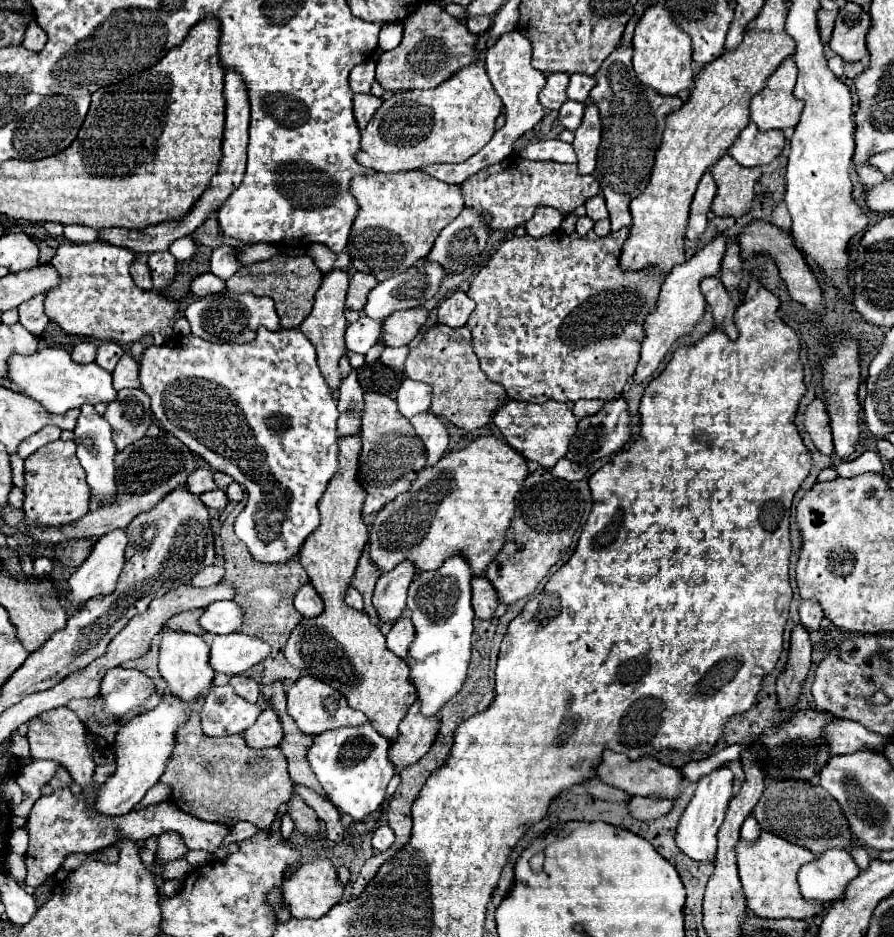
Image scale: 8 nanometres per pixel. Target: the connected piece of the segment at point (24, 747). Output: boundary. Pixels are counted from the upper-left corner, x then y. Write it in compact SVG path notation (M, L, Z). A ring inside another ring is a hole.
M17 732L13 734L13 742L11 742L11 752L19 758L29 758L29 744L27 744L27 738L21 738L17 736Z

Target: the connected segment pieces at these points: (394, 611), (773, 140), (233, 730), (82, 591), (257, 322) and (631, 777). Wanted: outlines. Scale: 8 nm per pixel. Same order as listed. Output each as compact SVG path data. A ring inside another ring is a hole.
M397 564L393 572L383 572L377 580L373 604L383 620L397 620L405 610L407 588L415 576L411 564Z
M753 122L733 142L729 154L743 166L763 166L775 160L785 148L785 136L781 130L761 132Z
M229 684L213 686L207 694L207 704L201 708L203 732L209 736L231 736L253 726L257 716L269 708L269 700L249 704L237 696Z
M117 528L113 532L107 532L105 536L101 536L97 540L97 544L93 546L91 556L69 578L67 598L73 602L73 606L81 606L89 598L95 598L99 594L103 596L103 594L109 594L109 592L115 590L117 578L119 578L119 574L123 570L123 564L125 564L125 548L127 548L127 542L129 542L127 540L127 534L121 528Z
M219 292L209 294L205 298L195 300L187 306L185 318L191 324L191 332L207 342L225 342L225 344L247 344L253 342L257 336L257 328L265 326L273 332L281 330L279 316L275 312L271 298L259 298L253 294L233 294L233 292Z
M605 750L603 752L603 762L597 768L597 776L605 784L615 786L615 788L621 788L621 790L625 790L631 796L637 796L637 794L649 796L649 794L653 794L657 798L669 798L669 800L679 798L679 794L683 790L681 784L685 784L683 782L685 778L681 776L681 772L677 768L665 766L659 760L655 760L655 758L641 758L641 760L633 762L625 754L617 754L617 752L611 752L611 750Z

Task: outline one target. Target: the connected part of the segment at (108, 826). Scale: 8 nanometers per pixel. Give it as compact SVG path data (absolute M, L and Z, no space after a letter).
M63 786L61 790L55 790L49 796L41 796L41 800L33 804L26 829L29 832L29 848L25 854L25 864L27 864L25 882L27 886L33 886L33 888L37 888L49 876L53 876L61 868L61 862L67 854L71 852L89 854L93 850L111 846L119 838L145 840L149 836L159 836L163 832L177 832L183 836L187 848L205 850L213 854L223 842L223 838L229 834L229 828L225 824L203 822L193 816L187 816L171 802L159 802L159 804L141 808L137 812L129 812L125 816L117 816L117 818L99 816L95 809L91 812L86 809L85 794L82 792L78 796L73 796L69 786Z

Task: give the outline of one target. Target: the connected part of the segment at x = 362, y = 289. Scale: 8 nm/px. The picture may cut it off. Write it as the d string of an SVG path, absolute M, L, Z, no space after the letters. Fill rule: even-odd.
M355 272L349 280L349 290L347 290L347 308L349 310L363 310L365 300L369 290L377 284L375 276L365 274L365 272Z

